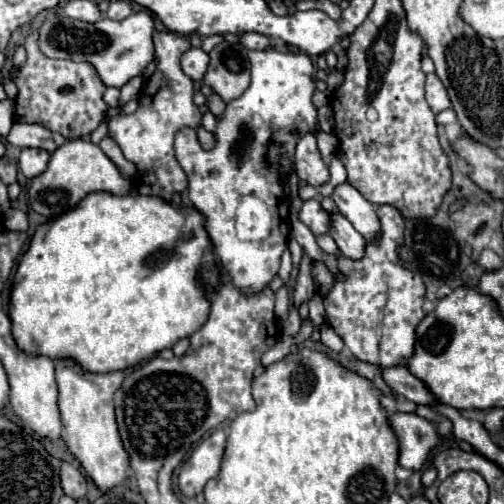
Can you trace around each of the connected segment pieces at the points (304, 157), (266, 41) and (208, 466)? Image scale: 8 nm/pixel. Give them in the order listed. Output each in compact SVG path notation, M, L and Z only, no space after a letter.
M306 134L298 146L296 146L296 160L294 168L298 178L306 180L310 186L322 186L330 180L330 172L326 162L320 156L320 150L316 146L316 136Z
M246 32L240 36L240 44L244 44L248 50L266 50L270 48L270 38L256 32Z
M222 428L214 430L208 438L204 438L198 444L198 448L194 448L190 460L182 466L178 476L180 490L186 496L200 494L206 482L218 474L224 448L226 448L226 434L222 432Z

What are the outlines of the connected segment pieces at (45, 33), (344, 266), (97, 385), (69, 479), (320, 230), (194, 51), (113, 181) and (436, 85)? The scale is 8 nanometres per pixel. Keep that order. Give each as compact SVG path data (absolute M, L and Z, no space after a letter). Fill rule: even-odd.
M146 10L134 12L124 20L102 18L100 22L94 22L94 24L72 20L66 16L58 16L58 18L48 18L42 24L42 28L40 28L40 50L50 58L70 58L74 62L90 62L98 70L98 74L106 86L122 88L134 76L142 76L144 68L154 60L152 34L154 34L154 20L152 20L150 12L146 12Z
M378 206L378 218L382 224L382 238L378 238L378 242L368 242L366 258L362 258L362 262L338 258L338 274L348 274L348 280L334 284L324 298L324 308L326 324L336 330L358 360L390 368L406 362L414 354L416 326L426 316L422 308L426 288L422 278L402 268L398 260L396 246L404 242L404 218L400 212L394 206Z
M58 358L56 362L56 382L58 382L58 408L64 426L64 440L70 452L84 466L94 484L106 492L114 486L126 482L126 468L130 466L130 458L126 458L126 450L122 440L118 438L116 418L114 418L114 392L124 380L122 372L94 374L86 372L80 364L70 358Z
M62 462L60 478L62 478L62 488L64 488L66 496L72 496L72 498L84 498L86 496L88 484L86 484L86 478L82 476L82 472L76 466ZM80 490L82 490L82 494L80 494Z
M306 200L300 210L300 220L312 230L314 236L330 232L330 214L320 206L320 200Z
M190 48L188 52L182 54L180 64L186 76L190 76L192 80L202 80L202 74L206 72L208 66L208 54L202 48Z
M68 140L64 146L60 146L50 162L46 172L30 180L30 206L46 216L46 218L56 218L68 210L72 210L84 196L90 192L112 192L112 194L128 194L130 192L130 182L122 178L118 172L116 164L100 150L98 144L92 144L90 140Z
M428 74L428 80L426 80L426 100L432 108L434 114L446 110L452 106L450 98L448 98L448 92L444 88L444 84L440 82L440 78L436 74Z

